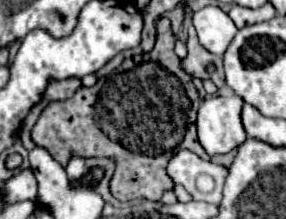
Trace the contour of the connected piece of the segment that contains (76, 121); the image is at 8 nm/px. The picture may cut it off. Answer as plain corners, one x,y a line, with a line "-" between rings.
160,17
156,21
156,43
150,57
164,59
164,63
142,61
130,71
98,79
94,87
80,87
70,99
50,101
32,129
32,141
62,165
74,153
82,157
112,157
116,159
116,175
110,181
110,191
116,199
144,197
148,201
160,201
162,193
172,189
166,165
178,149
184,147
202,159
210,159
196,139
194,115
200,97
194,95
192,77
180,69
178,59
172,65
168,63
168,57
176,57
174,45
176,35
170,29
170,21

